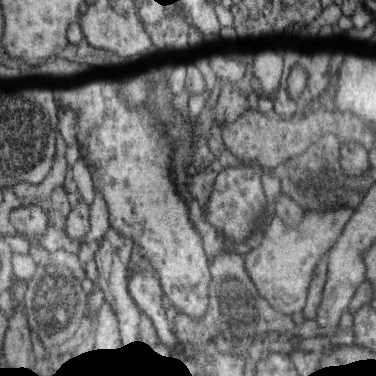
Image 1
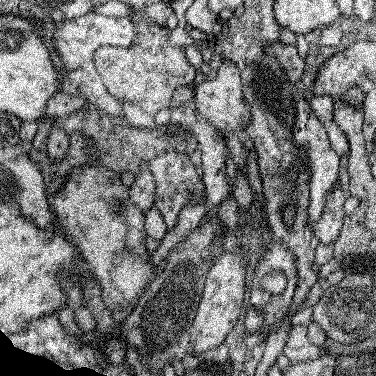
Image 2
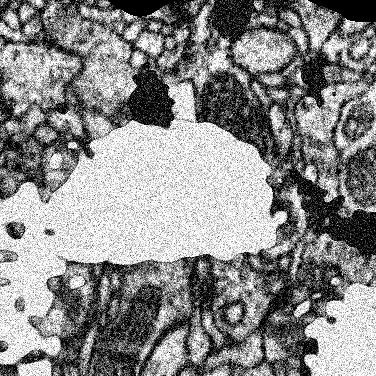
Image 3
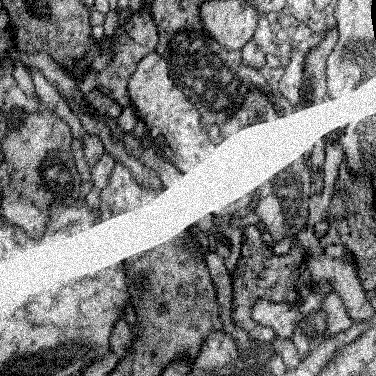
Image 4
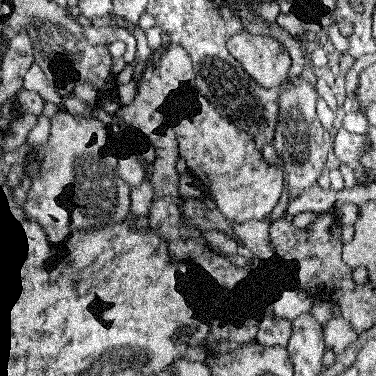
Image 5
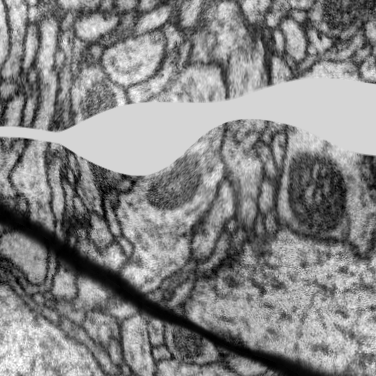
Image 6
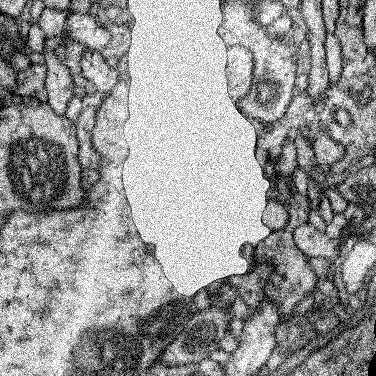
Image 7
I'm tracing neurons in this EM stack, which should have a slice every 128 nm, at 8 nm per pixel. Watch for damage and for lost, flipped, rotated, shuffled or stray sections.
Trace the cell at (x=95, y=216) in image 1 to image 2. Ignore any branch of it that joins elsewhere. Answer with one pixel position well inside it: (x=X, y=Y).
(x=307, y=131)

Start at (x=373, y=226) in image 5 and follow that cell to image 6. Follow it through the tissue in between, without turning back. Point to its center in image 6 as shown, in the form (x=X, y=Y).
(x=29, y=178)

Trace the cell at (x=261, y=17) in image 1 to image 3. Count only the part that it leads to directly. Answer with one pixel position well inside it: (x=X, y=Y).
(x=113, y=19)

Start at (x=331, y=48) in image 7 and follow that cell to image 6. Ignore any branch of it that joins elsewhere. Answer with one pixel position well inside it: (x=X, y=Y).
(x=11, y=118)

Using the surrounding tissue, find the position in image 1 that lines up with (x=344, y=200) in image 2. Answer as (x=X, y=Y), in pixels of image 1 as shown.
(x=72, y=180)

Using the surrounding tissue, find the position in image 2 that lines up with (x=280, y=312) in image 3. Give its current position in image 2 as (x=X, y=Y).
(x=320, y=278)

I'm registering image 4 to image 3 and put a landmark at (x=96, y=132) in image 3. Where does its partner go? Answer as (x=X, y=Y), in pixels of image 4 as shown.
(x=78, y=109)

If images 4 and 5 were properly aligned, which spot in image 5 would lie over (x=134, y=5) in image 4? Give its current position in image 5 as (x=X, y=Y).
(x=169, y=40)

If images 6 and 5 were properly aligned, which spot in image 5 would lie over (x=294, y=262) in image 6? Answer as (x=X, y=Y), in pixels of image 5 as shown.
(x=115, y=238)

